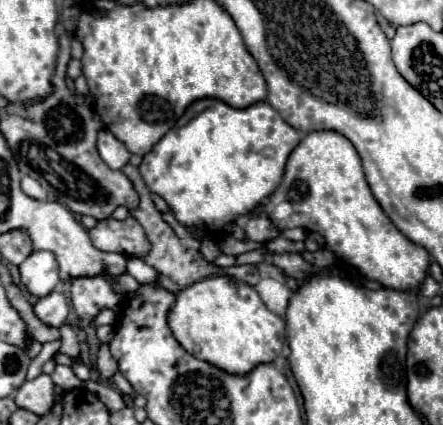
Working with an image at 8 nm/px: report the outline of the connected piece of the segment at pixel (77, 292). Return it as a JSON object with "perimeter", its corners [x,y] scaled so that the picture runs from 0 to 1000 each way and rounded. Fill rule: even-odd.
{"perimeter":[[[185,649],[163,659],[158,706],[167,734],[185,748],[190,762],[208,758],[208,748],[230,725],[266,729],[275,720],[275,696],[257,692],[248,664],[235,659],[230,649]]]}

